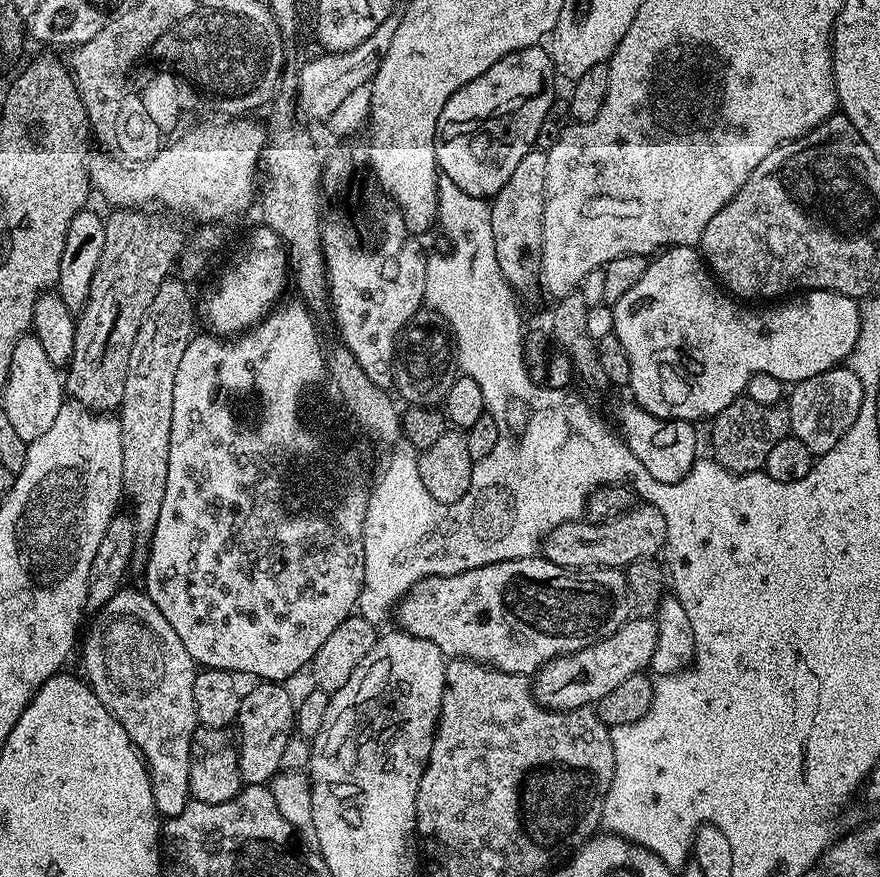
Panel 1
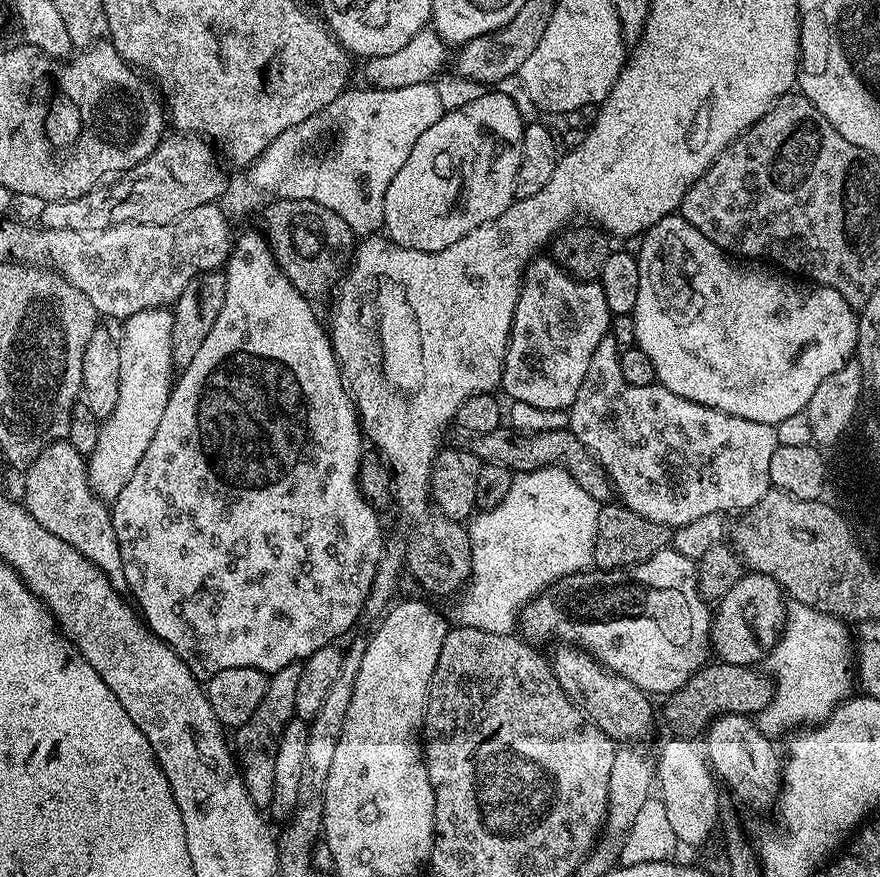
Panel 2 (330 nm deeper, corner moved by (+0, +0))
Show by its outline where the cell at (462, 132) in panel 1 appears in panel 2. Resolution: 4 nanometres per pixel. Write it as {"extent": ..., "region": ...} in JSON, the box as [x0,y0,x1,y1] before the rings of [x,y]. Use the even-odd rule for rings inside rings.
{"extent":[384,90,526,252],"region":[[[500,90],[481,91],[484,92],[481,96],[466,101],[461,108],[456,108],[453,112],[452,109],[445,111],[444,116],[438,118],[438,122],[434,122],[434,126],[430,126],[430,130],[426,130],[426,134],[422,134],[422,138],[418,138],[418,142],[414,142],[414,150],[410,150],[410,158],[406,158],[406,166],[402,166],[402,170],[398,170],[398,174],[394,174],[394,182],[390,182],[390,190],[386,190],[384,199],[384,228],[387,239],[391,240],[393,244],[401,244],[404,248],[423,252],[446,250],[446,246],[454,246],[454,242],[458,242],[458,238],[470,234],[470,230],[474,230],[494,218],[498,218],[510,207],[516,196],[516,175],[522,158],[520,140],[524,136],[526,120],[525,117],[520,117],[519,106],[506,93],[496,91]]]}

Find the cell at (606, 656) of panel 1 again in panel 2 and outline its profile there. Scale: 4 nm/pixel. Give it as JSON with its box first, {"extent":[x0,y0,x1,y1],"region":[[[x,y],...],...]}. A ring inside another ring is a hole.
{"extent":[710,571,786,666],"region":[[[749,571],[740,577],[715,605],[710,648],[726,664],[756,666],[767,657],[780,639],[786,619],[786,593],[780,583],[761,572]]]}

